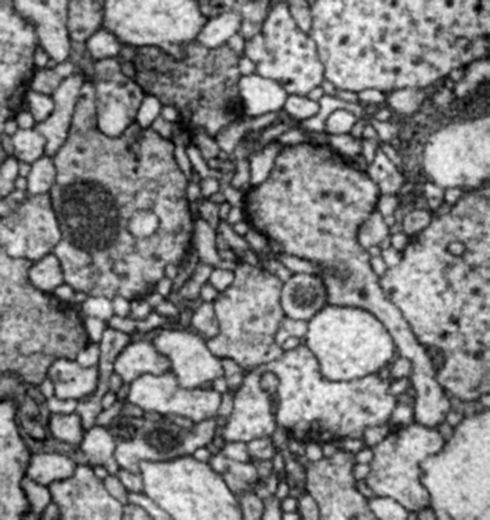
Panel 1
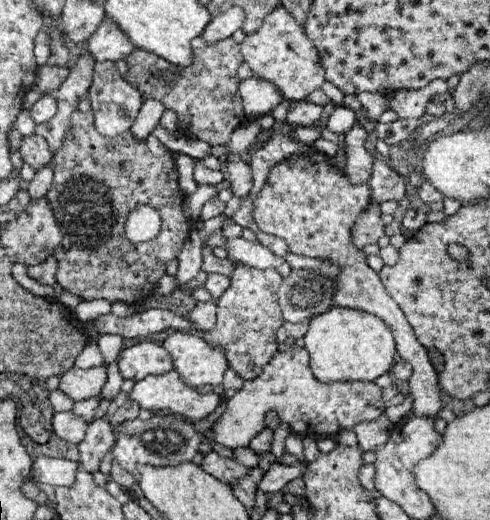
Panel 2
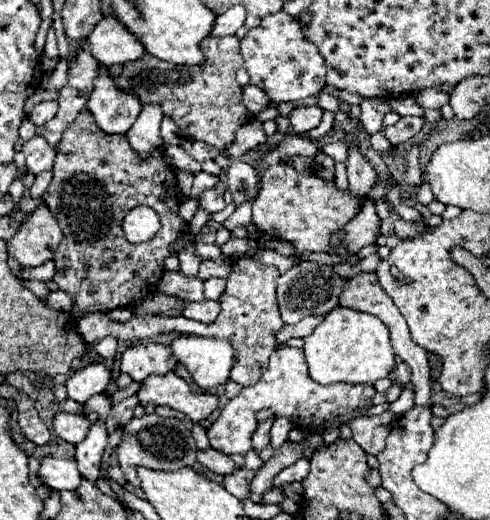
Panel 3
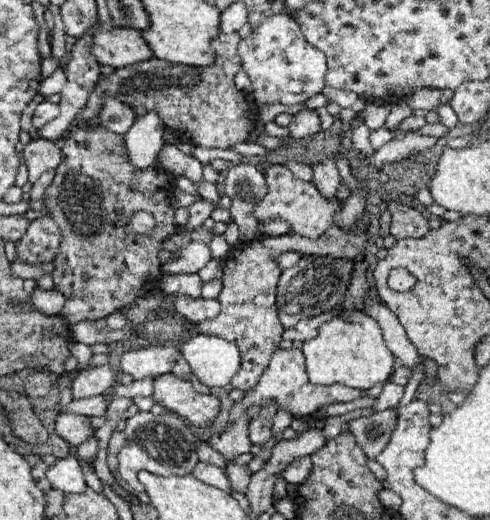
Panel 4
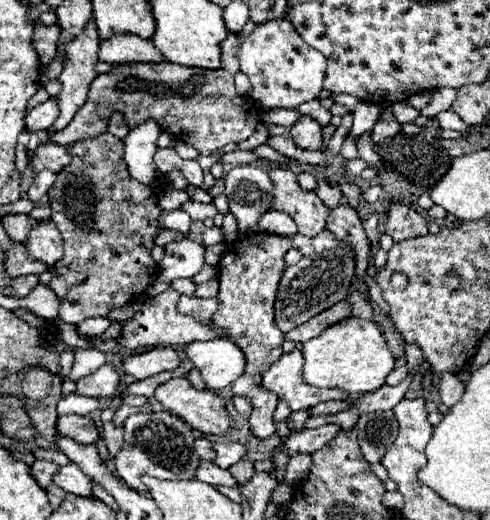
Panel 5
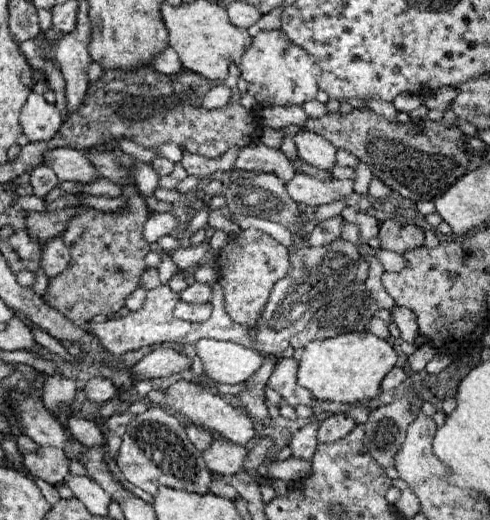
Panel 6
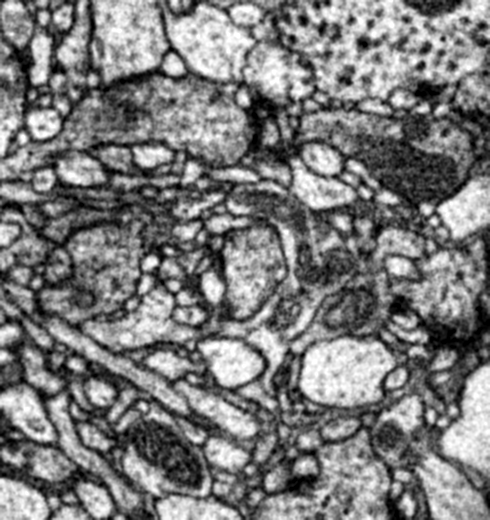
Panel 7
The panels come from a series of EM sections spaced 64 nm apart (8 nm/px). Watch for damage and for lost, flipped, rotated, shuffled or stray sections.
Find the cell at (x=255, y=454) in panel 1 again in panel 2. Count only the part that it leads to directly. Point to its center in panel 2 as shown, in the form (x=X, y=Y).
(x=261, y=445)

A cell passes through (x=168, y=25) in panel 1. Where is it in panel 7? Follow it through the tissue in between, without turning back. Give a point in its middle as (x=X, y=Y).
(x=213, y=48)

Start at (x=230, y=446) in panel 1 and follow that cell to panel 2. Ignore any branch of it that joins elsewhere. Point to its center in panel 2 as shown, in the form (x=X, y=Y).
(x=244, y=455)

